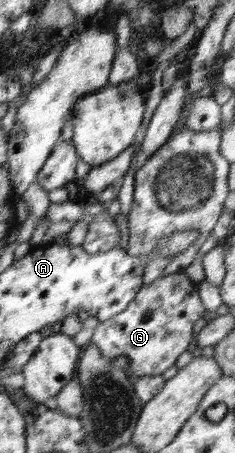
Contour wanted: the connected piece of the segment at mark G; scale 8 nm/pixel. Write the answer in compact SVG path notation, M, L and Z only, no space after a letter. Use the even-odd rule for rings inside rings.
M185 273L158 278L144 285L124 312L99 322L88 344L93 343L106 359L125 355L129 359L127 375L130 377L162 376L188 349L192 327L206 310L198 290L198 282L190 280Z

